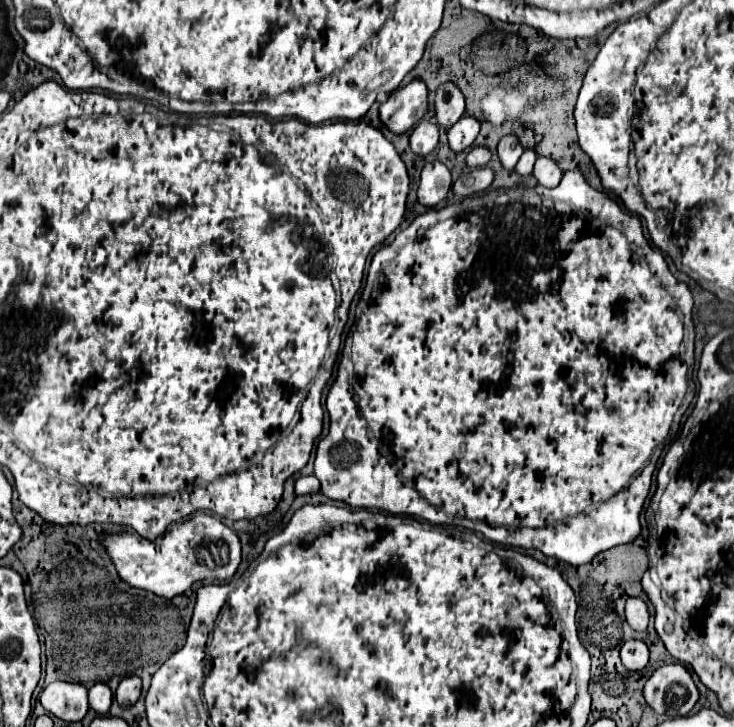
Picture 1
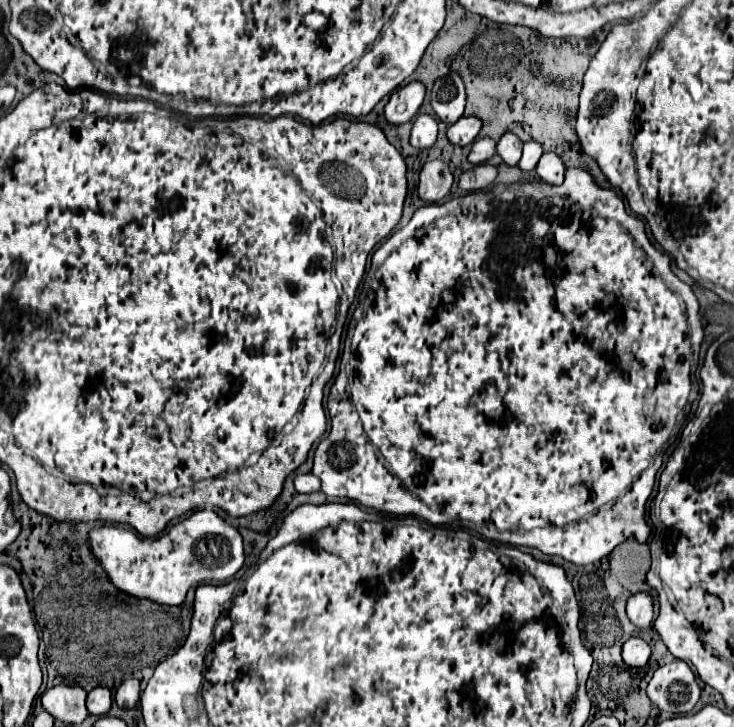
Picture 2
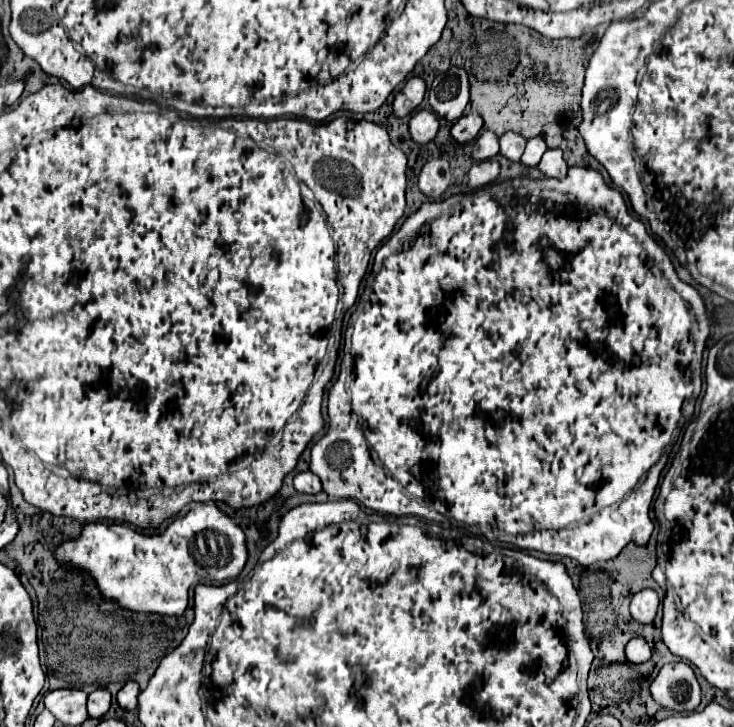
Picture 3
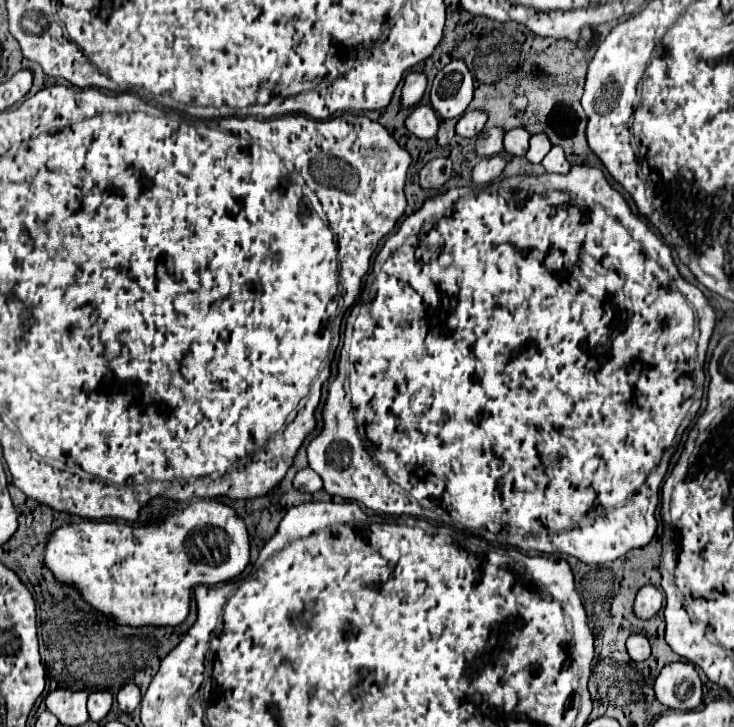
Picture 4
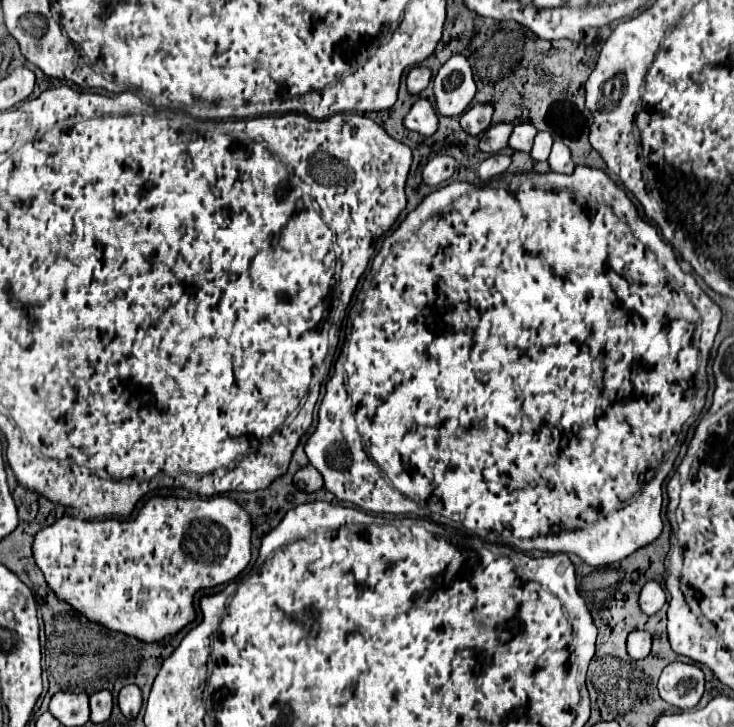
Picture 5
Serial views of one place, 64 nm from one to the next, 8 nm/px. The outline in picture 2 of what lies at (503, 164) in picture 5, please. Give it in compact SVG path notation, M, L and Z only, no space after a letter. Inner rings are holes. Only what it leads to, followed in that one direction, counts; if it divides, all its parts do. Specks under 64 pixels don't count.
M480 164L468 172L464 172L460 176L460 188L466 192L476 192L476 190L484 190L486 186L490 186L496 178L498 170L492 164Z

